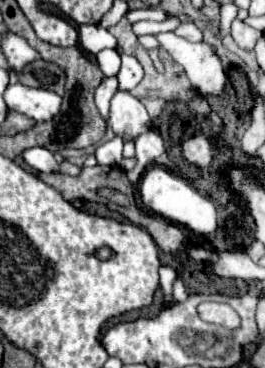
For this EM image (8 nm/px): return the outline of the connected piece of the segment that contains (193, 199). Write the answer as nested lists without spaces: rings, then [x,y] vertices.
[[[151,165],[145,171],[145,175],[139,181],[139,193],[141,193],[143,205],[147,209],[151,209],[153,213],[165,217],[167,221],[181,223],[181,225],[189,227],[191,231],[199,231],[201,235],[213,235],[219,229],[219,225],[217,225],[217,211],[215,211],[213,201],[209,197],[201,195],[187,179],[167,171],[161,165]]]

